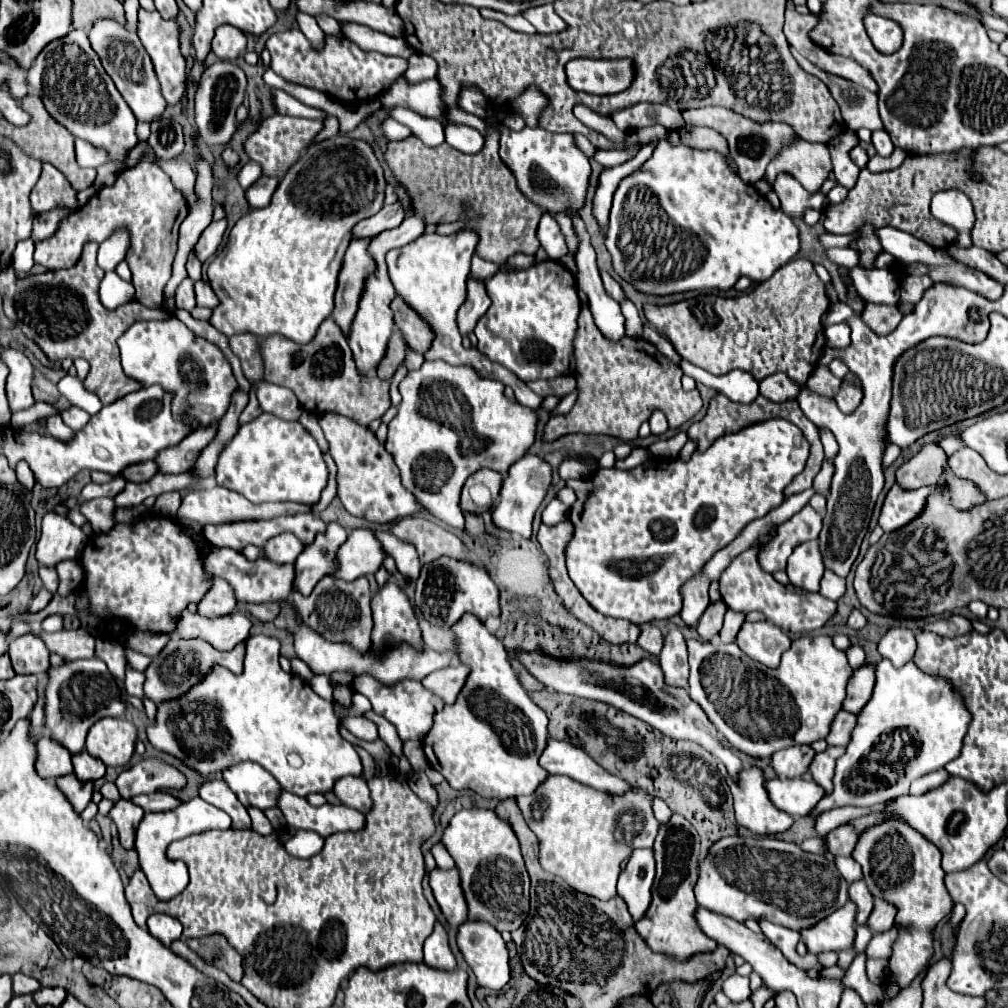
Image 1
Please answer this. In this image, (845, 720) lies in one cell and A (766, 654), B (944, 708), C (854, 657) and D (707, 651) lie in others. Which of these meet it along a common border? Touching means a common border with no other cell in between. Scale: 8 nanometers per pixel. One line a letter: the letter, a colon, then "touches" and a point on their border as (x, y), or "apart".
A: apart
B: touches (852, 731)
C: apart
D: touches (831, 724)

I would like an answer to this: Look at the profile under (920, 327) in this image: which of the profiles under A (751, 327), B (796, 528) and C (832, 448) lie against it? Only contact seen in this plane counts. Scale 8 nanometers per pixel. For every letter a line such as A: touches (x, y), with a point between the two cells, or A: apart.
A: touches (822, 315)
B: touches (822, 525)
C: touches (835, 439)

